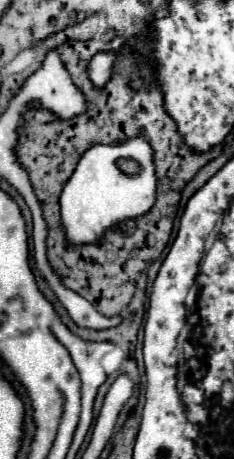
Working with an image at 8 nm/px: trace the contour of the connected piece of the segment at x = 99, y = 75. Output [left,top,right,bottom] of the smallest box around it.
[88,53,114,89]

